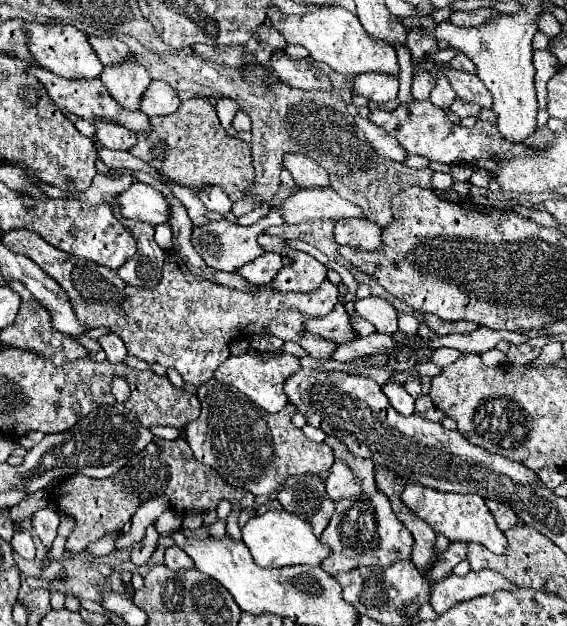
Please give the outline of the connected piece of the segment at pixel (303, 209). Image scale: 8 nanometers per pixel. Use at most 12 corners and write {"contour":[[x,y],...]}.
{"contour":[[332,188],[298,190],[282,202],[284,220],[364,218]]}

